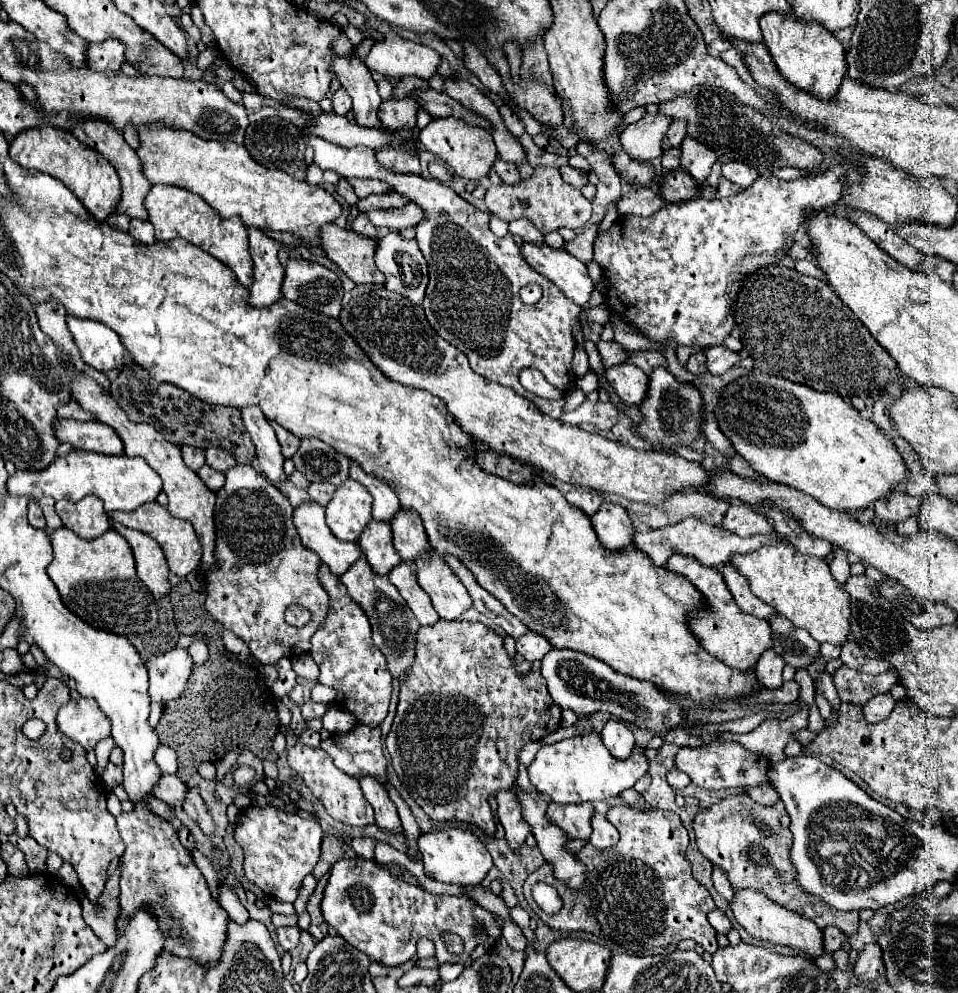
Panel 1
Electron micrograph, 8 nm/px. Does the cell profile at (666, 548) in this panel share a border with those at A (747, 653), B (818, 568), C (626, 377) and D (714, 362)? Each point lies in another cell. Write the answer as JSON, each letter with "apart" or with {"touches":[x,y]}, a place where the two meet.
{"A":{"touches":[693,559]},"B":{"touches":[754,549]},"C":"apart","D":"apart"}

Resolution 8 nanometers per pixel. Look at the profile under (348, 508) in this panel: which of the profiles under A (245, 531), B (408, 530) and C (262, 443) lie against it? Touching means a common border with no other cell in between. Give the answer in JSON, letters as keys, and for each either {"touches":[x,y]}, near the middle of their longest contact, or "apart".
{"A":"apart","B":"apart","C":"apart"}

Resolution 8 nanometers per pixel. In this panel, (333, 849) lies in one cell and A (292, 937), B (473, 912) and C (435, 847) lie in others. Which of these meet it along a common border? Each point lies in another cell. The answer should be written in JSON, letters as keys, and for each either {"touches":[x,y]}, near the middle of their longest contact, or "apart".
{"A":"apart","B":{"touches":[340,859]},"C":"apart"}

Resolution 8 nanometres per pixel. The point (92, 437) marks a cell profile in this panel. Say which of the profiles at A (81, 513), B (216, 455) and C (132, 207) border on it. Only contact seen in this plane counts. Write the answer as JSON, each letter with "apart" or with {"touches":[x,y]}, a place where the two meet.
{"A":"apart","B":"apart","C":"apart"}

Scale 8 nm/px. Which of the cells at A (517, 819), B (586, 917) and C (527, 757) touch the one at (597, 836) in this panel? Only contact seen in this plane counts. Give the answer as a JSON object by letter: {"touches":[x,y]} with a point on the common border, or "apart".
{"A":"apart","B":{"touches":[611,846]},"C":"apart"}

